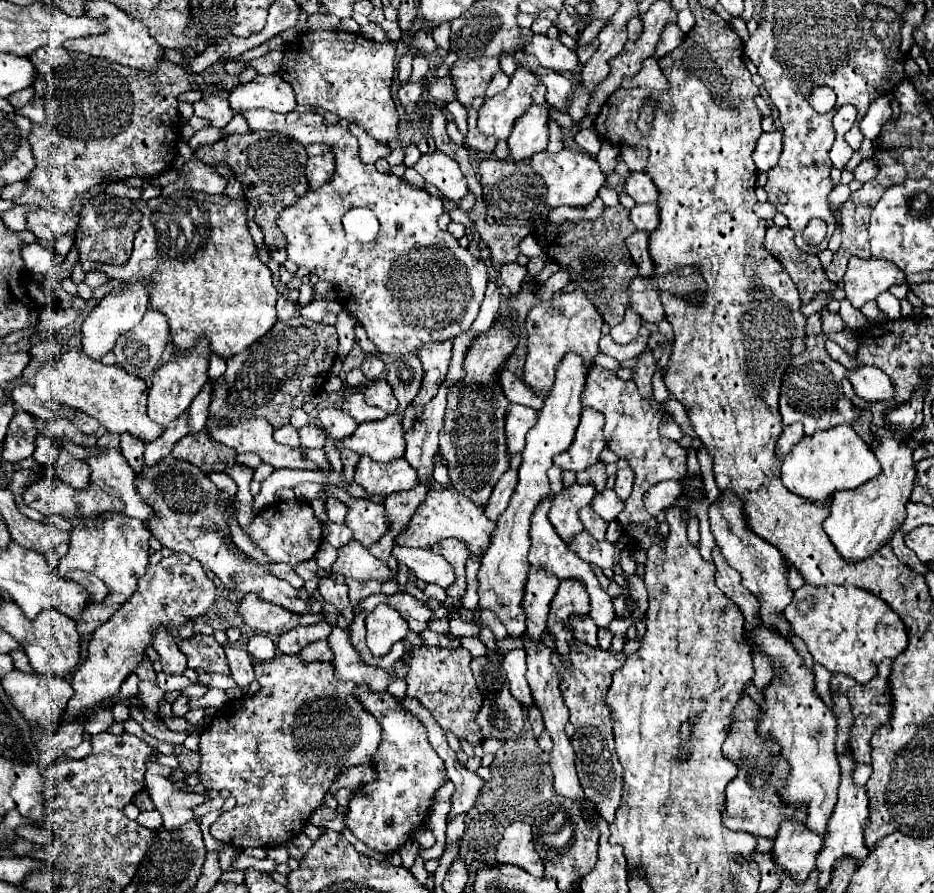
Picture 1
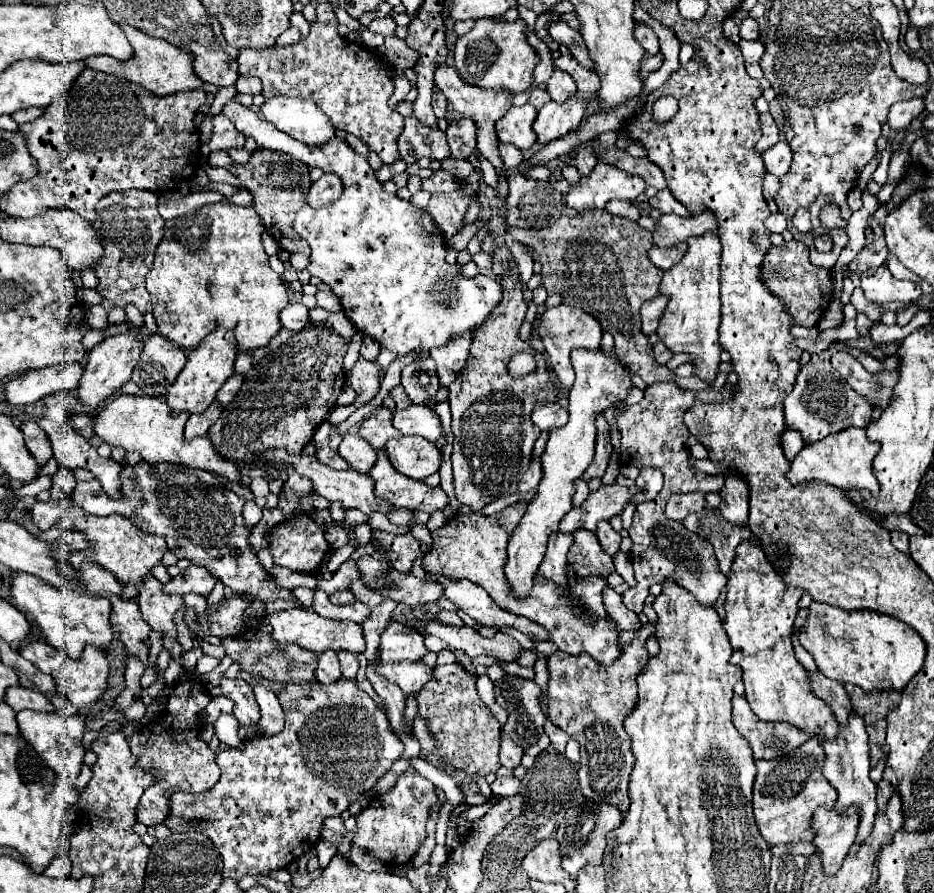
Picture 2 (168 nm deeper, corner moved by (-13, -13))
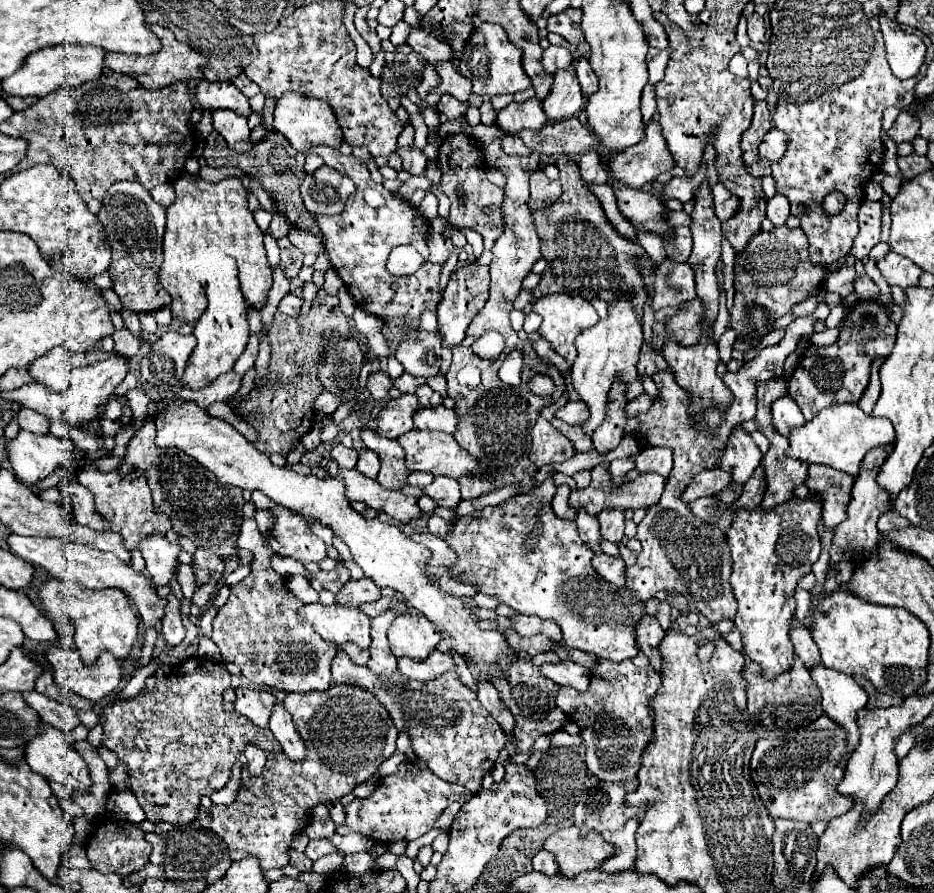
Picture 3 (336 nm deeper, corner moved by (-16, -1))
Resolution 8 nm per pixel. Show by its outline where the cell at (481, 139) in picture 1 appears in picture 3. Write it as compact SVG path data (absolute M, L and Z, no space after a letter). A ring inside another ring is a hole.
M506 135L506 137L502 139L502 149L504 149L504 153L508 153L508 155L530 155L530 153L532 153L532 151L528 151L528 147L522 143L522 139L516 137L516 135Z

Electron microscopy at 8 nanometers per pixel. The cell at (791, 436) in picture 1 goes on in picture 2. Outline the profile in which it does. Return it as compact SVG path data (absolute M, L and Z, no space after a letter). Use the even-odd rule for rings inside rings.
M787 429L781 437L781 445L783 445L783 451L785 451L785 457L787 461L793 461L795 455L801 451L801 447L805 447L805 441L801 437L799 431L793 431L793 429Z

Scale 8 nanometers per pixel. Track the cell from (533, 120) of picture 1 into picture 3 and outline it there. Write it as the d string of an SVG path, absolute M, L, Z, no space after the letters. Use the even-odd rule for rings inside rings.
M574 65L560 69L554 73L554 87L550 95L542 101L542 107L550 121L558 121L564 117L574 117L580 113L586 105L586 99L582 97L580 83L576 79Z

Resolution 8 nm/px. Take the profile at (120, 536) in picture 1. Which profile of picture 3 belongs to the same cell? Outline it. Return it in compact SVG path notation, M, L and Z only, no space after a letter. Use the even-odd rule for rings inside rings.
M88 463L80 473L78 473L78 483L84 485L92 495L94 495L94 503L96 503L96 511L102 513L106 519L112 521L112 531L120 533L124 539L124 547L128 551L136 549L140 541L144 541L146 537L150 537L152 533L166 533L172 529L172 523L168 519L168 515L160 515L154 511L152 507L152 495L150 495L150 487L146 483L146 477L128 477L128 475L120 475L118 469L104 473L96 467L96 463Z

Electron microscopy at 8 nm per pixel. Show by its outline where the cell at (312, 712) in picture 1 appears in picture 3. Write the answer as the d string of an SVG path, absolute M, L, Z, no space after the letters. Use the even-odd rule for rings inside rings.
M332 685L328 691L310 691L310 693L288 693L283 704L292 716L294 727L306 743L306 759L300 763L290 761L284 753L268 755L260 777L250 777L248 769L242 769L242 783L238 797L232 805L212 805L210 809L200 807L196 821L220 835L230 851L232 861L240 861L248 855L256 855L260 859L262 869L282 869L288 865L288 849L292 837L300 833L310 817L310 809L324 803L336 801L342 795L352 793L352 789L372 777L378 767L394 755L398 729L394 727L388 711L378 703L378 699L356 685Z

